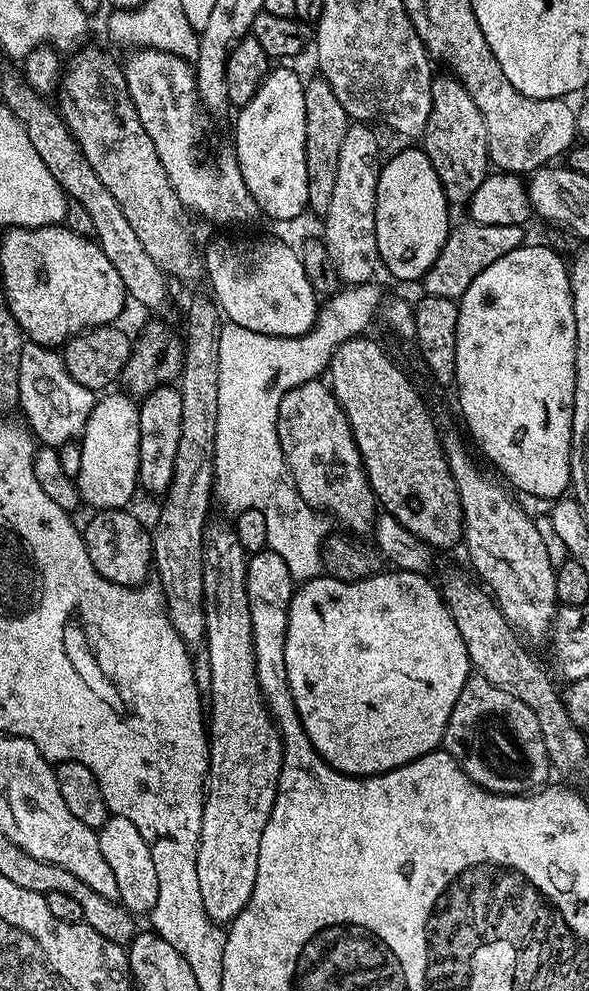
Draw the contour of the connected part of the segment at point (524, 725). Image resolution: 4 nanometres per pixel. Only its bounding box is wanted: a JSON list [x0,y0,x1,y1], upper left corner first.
[442,674,550,796]

